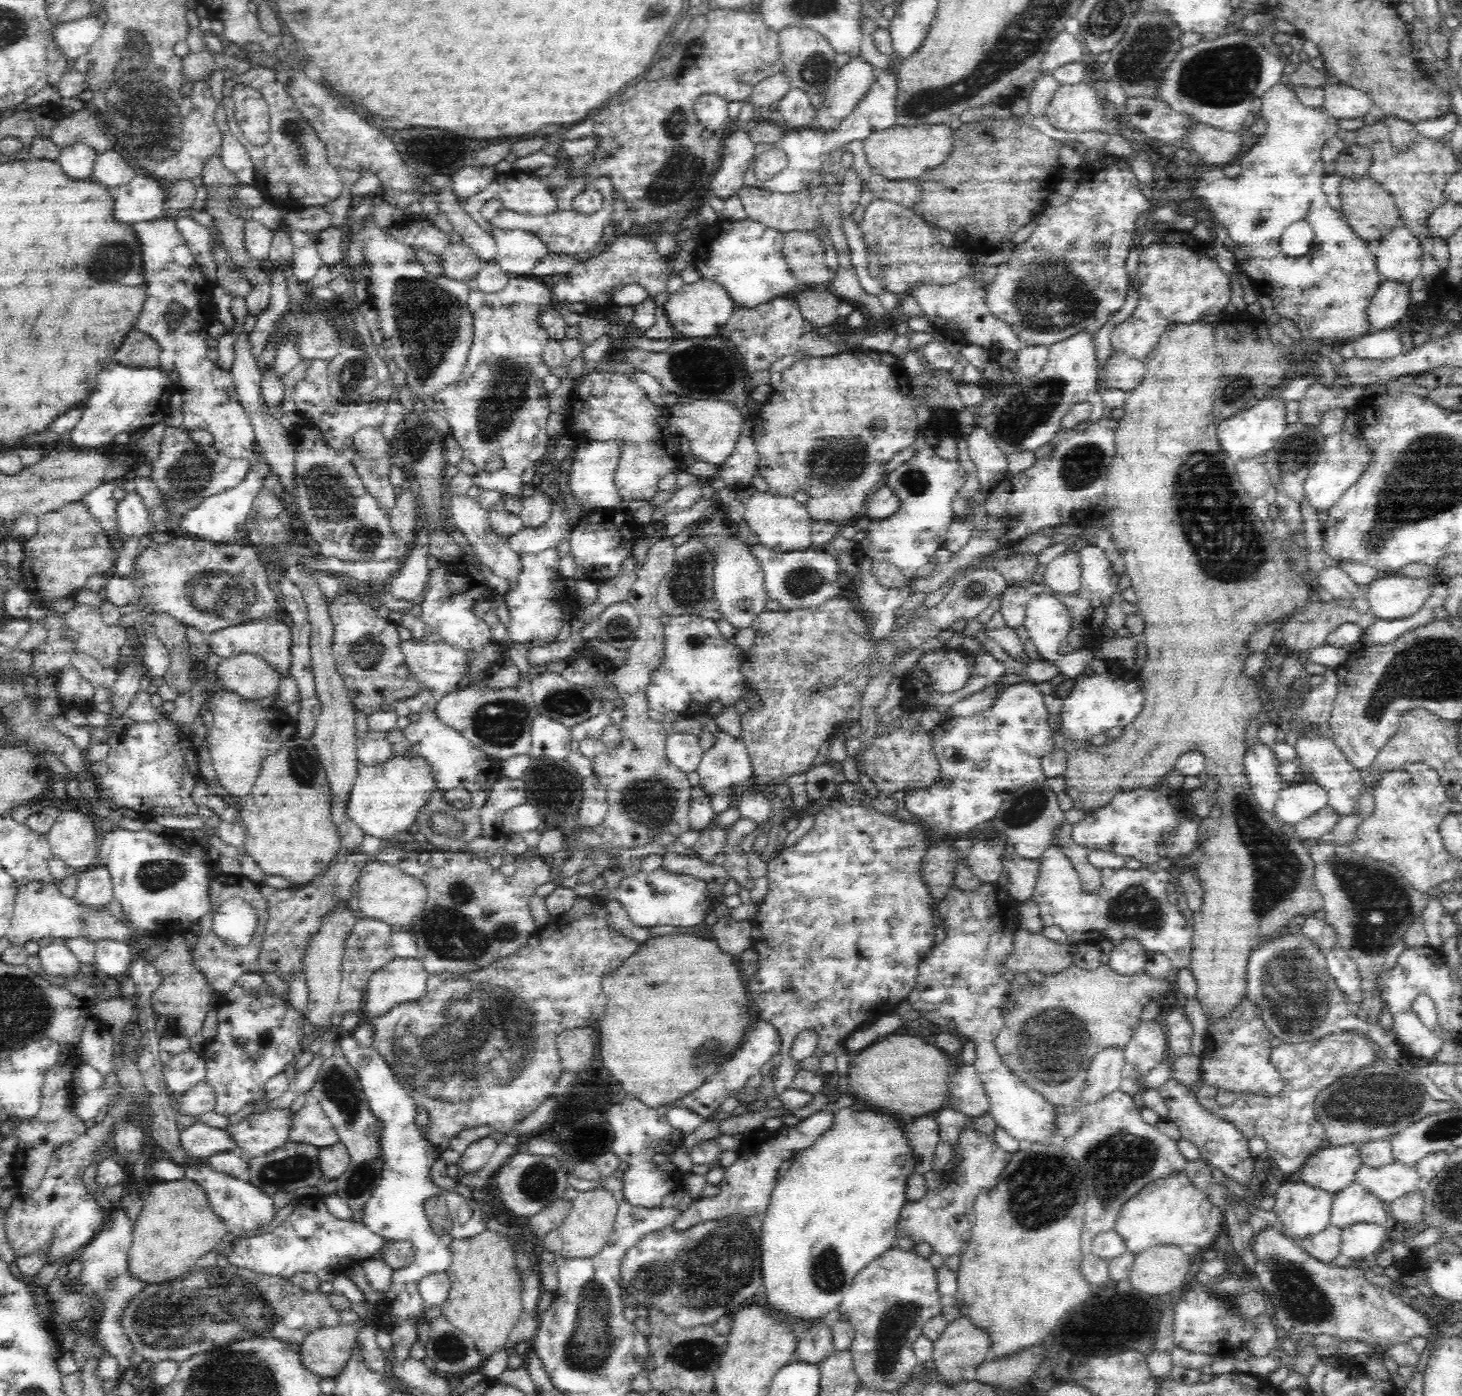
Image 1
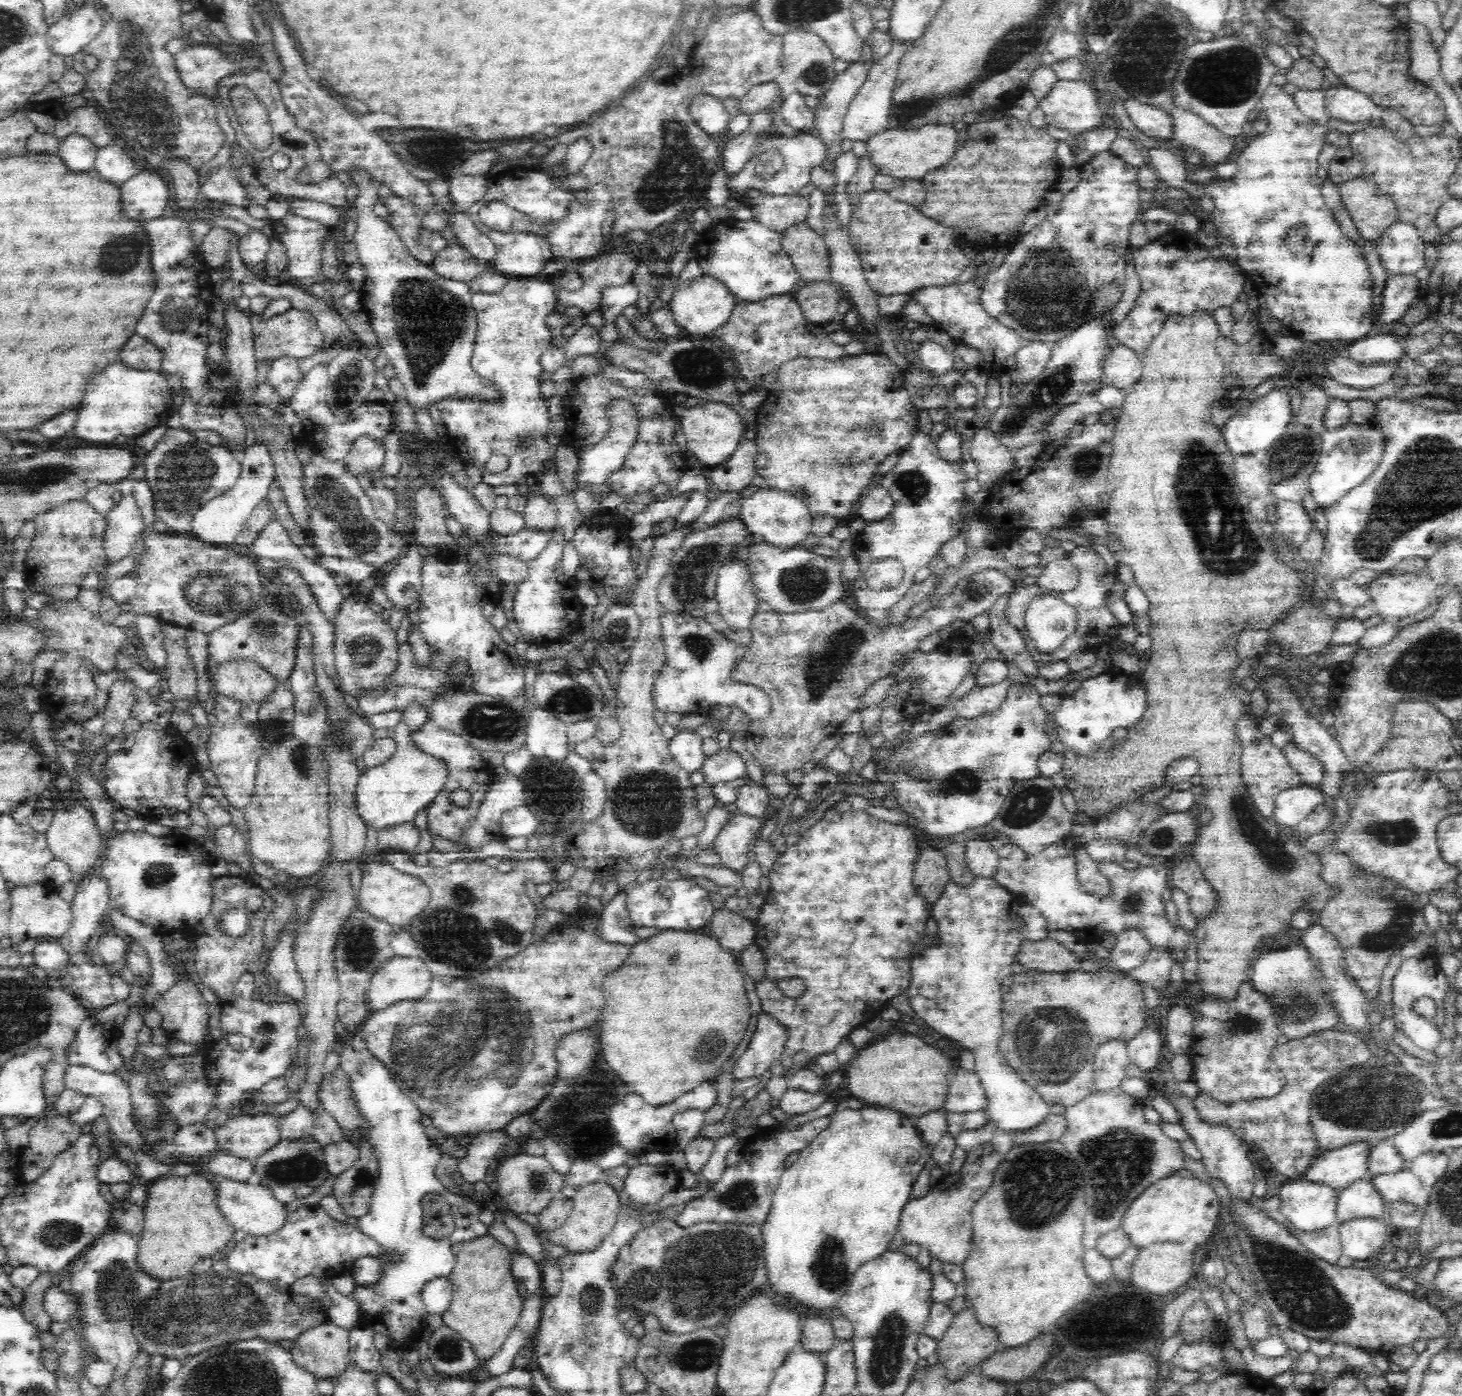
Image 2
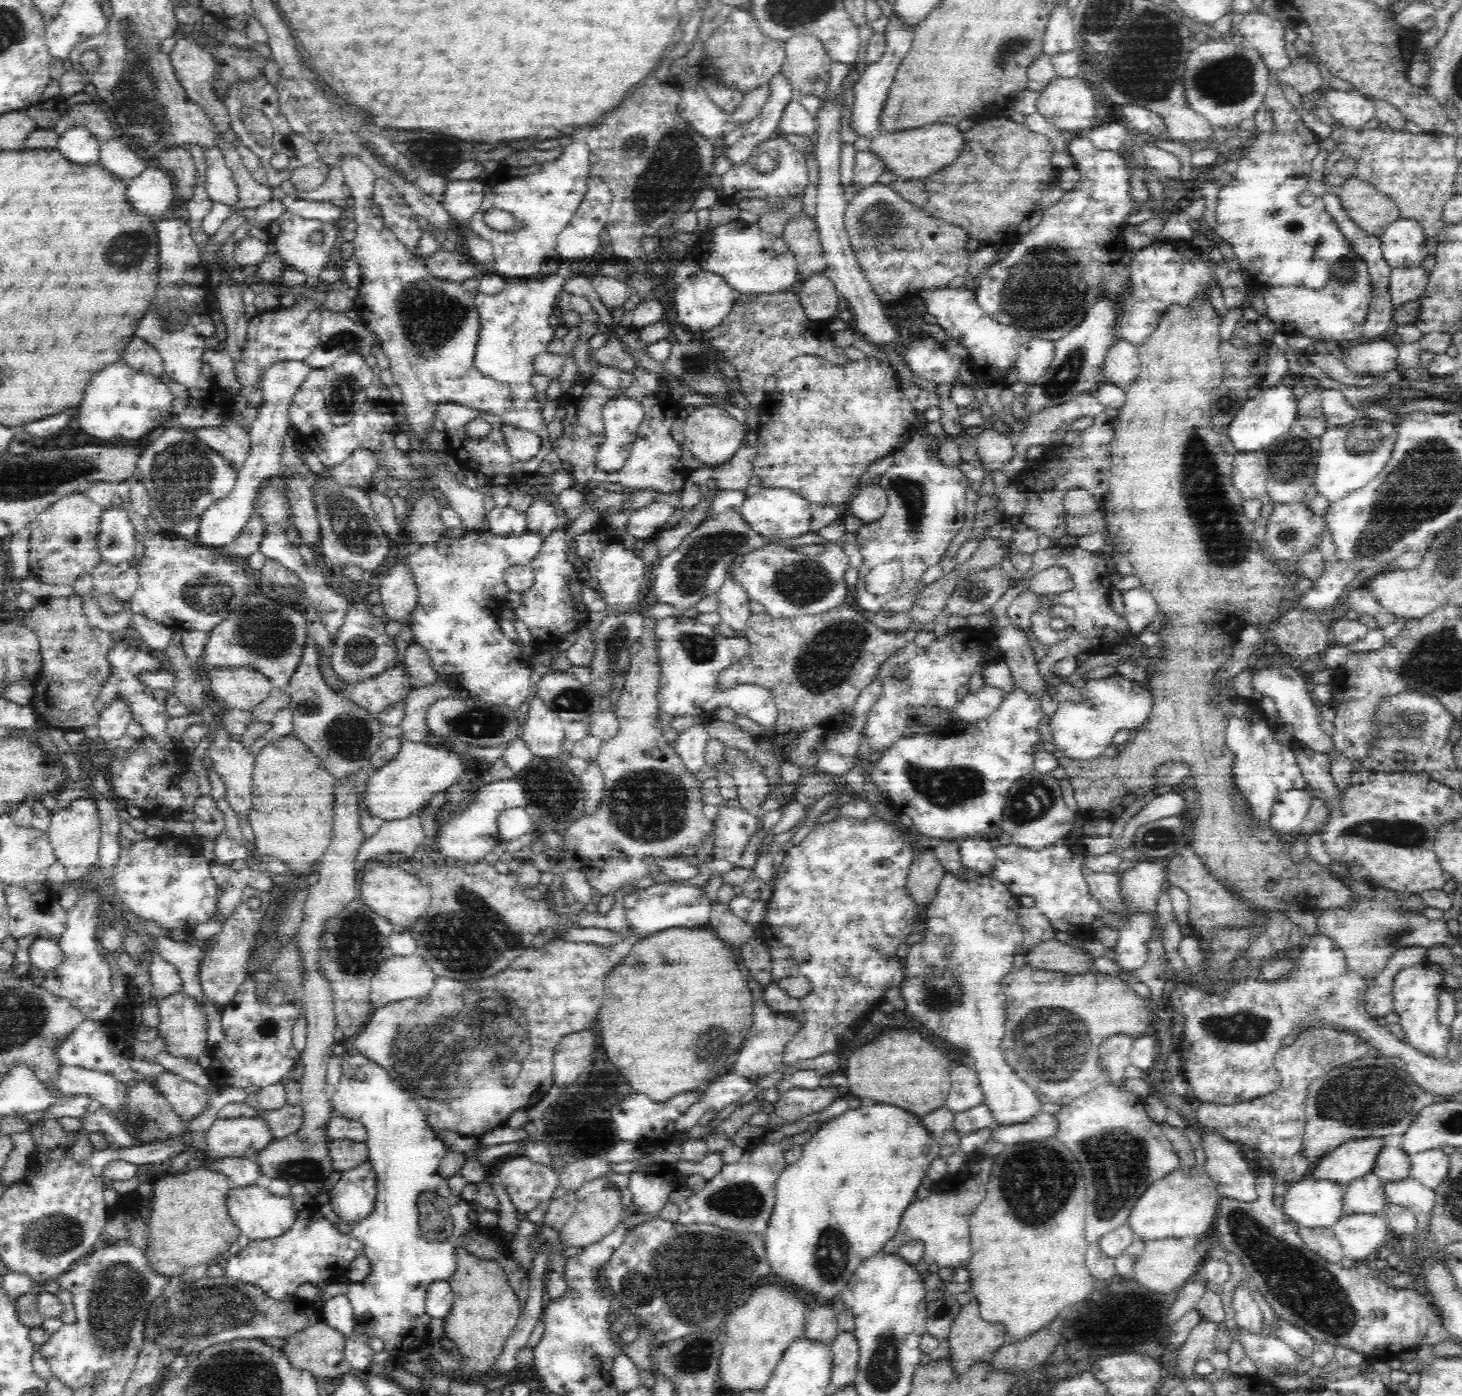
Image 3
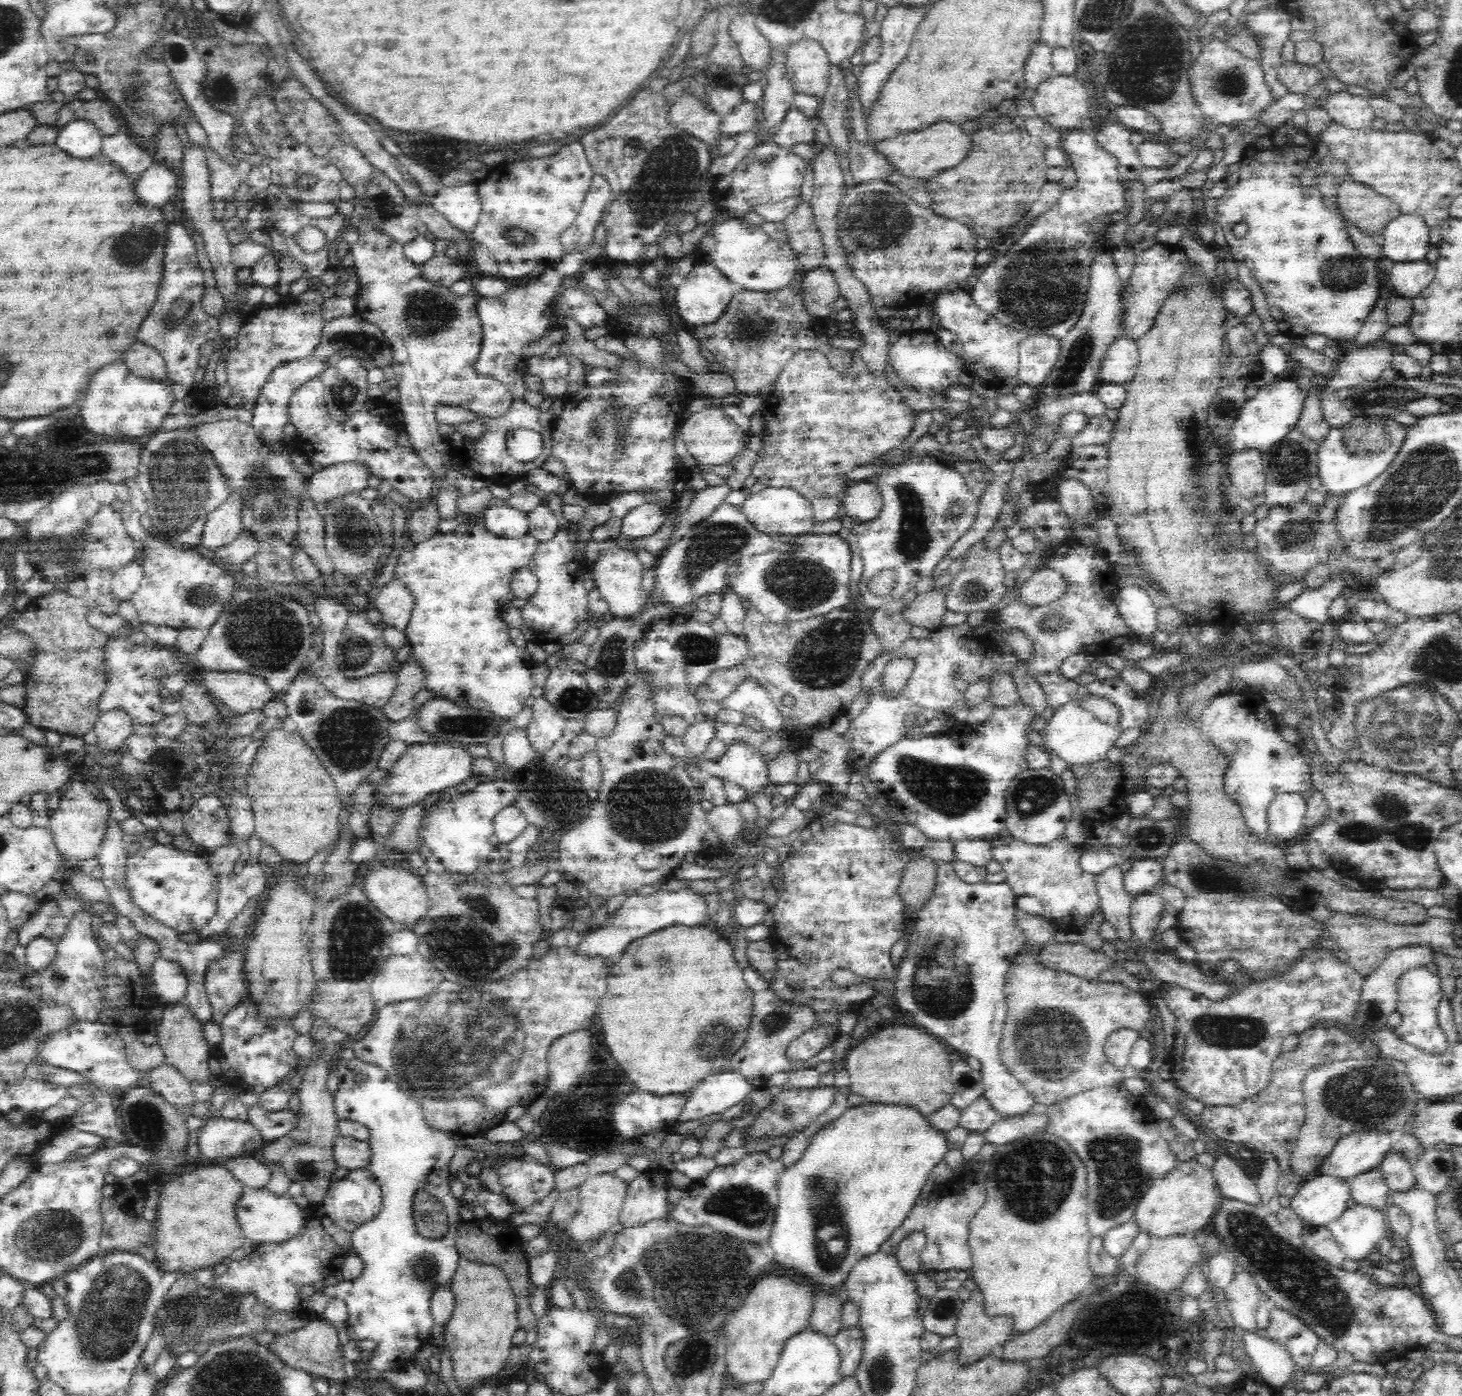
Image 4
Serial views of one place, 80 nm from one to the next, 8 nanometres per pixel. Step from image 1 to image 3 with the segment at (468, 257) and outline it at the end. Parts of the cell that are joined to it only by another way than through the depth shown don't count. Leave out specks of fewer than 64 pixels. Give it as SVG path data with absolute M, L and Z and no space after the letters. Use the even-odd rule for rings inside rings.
M439 248L425 261L428 273L439 280L463 283L471 277L477 277L476 267L469 263L465 255Z

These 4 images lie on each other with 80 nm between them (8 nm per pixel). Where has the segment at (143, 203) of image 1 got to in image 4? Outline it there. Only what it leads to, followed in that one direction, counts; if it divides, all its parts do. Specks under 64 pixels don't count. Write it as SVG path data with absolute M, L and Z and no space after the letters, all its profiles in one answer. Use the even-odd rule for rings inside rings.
M155 163L136 182L138 198L150 207L164 207L165 204L177 200L179 193L178 177L165 165Z

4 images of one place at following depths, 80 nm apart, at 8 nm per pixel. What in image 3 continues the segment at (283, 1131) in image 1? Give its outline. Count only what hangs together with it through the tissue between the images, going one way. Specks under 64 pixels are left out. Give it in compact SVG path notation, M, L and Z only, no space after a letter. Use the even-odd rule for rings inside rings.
M254 1117L217 1119L204 1134L205 1148L201 1155L207 1161L226 1157L256 1160L258 1154L273 1142L265 1123Z

